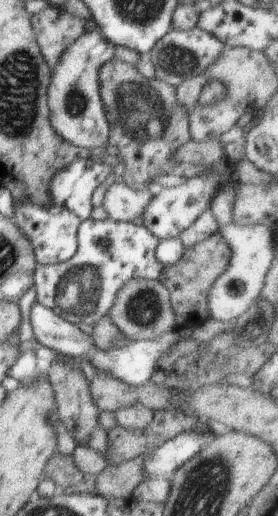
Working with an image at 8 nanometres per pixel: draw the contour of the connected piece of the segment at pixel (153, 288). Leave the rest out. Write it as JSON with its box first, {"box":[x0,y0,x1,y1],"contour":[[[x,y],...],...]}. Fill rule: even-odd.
{"box":[108,280,177,344],"contour":[[[129,280],[116,294],[108,318],[134,344],[152,340],[177,328],[176,318],[169,298],[168,289],[159,280]]]}

